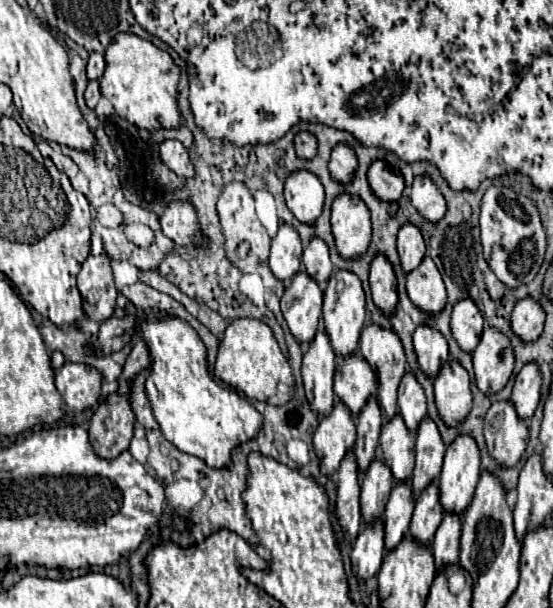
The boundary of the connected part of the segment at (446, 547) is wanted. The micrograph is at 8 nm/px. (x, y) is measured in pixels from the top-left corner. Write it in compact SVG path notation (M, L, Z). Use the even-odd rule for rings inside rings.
M446 512L436 536L432 540L432 554L436 570L442 570L446 564L458 562L458 538L462 532L462 518L456 512Z

